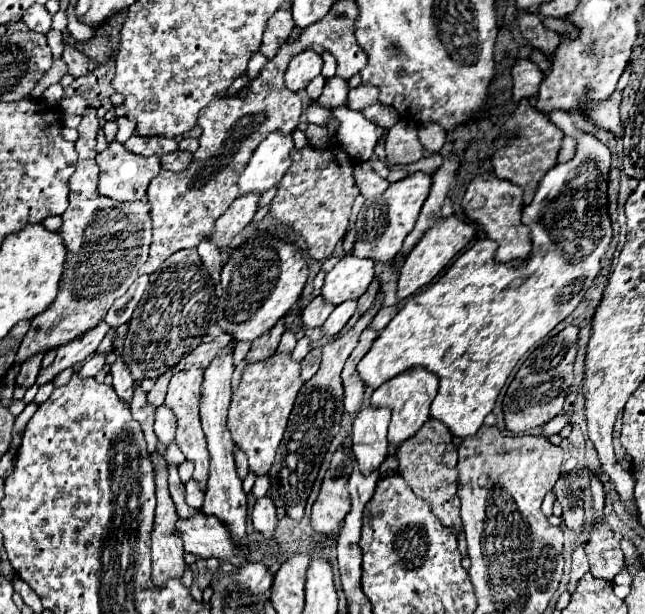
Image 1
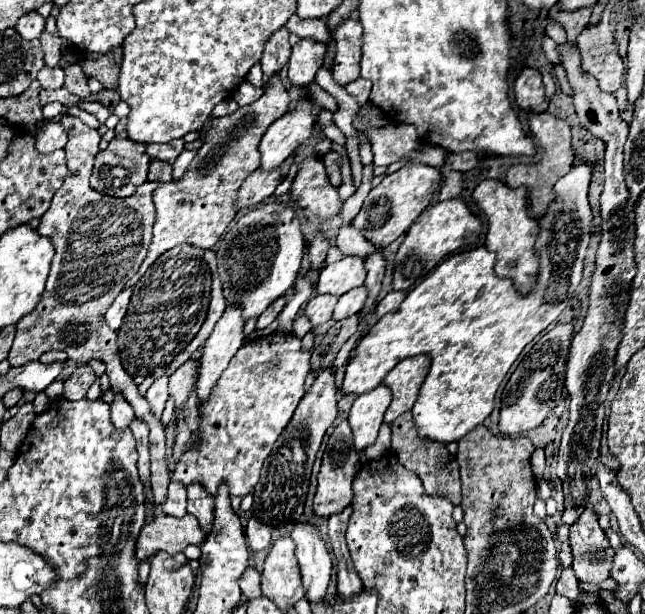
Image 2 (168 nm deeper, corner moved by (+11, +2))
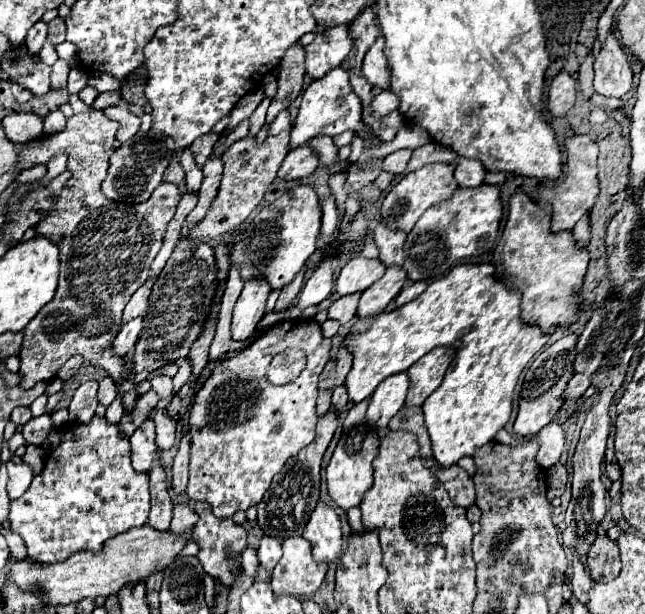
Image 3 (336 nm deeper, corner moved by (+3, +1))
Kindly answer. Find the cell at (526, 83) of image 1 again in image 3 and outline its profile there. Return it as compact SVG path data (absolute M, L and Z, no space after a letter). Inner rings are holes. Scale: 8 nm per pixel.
M560 72L554 76L550 90L548 90L548 112L552 116L564 116L572 106L576 98L576 82L566 72Z

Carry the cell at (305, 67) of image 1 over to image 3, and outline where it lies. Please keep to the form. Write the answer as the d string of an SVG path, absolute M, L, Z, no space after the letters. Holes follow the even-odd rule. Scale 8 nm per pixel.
M348 24L328 28L316 34L314 42L306 46L306 74L314 80L340 66L352 48Z

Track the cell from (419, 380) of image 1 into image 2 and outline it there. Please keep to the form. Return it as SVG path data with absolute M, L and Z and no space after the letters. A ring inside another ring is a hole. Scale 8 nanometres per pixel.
M414 355L398 363L386 377L384 385L392 389L392 403L384 415L386 423L392 423L396 417L412 409L418 399L418 391L430 371L430 355Z

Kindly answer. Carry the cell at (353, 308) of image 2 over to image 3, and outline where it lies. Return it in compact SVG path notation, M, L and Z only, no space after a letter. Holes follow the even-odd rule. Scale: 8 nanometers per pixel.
M388 268L380 280L376 280L370 288L366 288L362 292L356 316L372 318L372 316L384 312L384 308L400 292L404 282L406 282L406 272L402 268Z

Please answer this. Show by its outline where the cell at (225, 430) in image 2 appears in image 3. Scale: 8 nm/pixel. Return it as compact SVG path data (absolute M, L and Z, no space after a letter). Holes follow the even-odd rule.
M286 320L272 326L266 334L254 340L242 352L224 358L204 386L198 390L194 406L190 410L190 428L192 428L192 448L190 448L190 480L186 494L190 500L204 500L212 504L212 512L218 518L234 516L238 510L248 510L258 504L268 490L274 474L278 474L284 462L290 456L296 456L300 448L308 446L314 438L314 426L318 420L316 414L316 394L318 394L318 376L324 364L330 358L330 340L322 336L320 324L316 320ZM298 346L306 354L306 366L300 376L288 384L274 386L266 378L266 368L274 354Z

